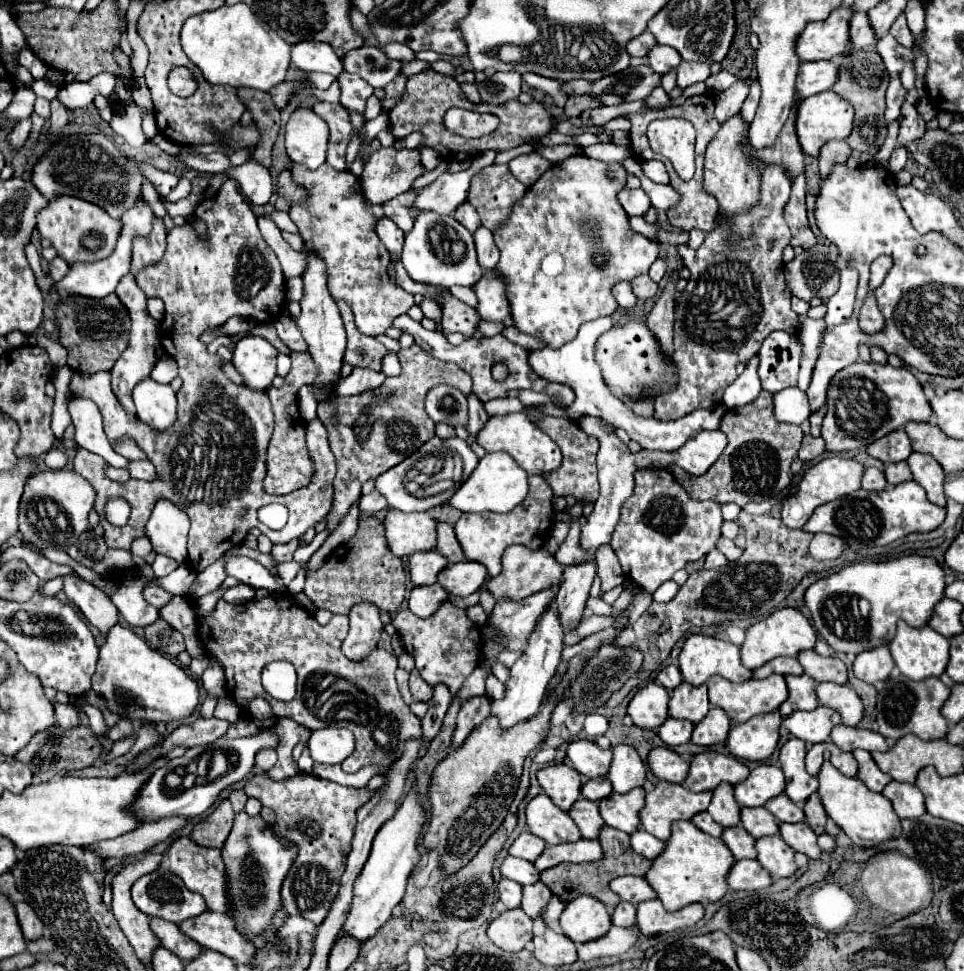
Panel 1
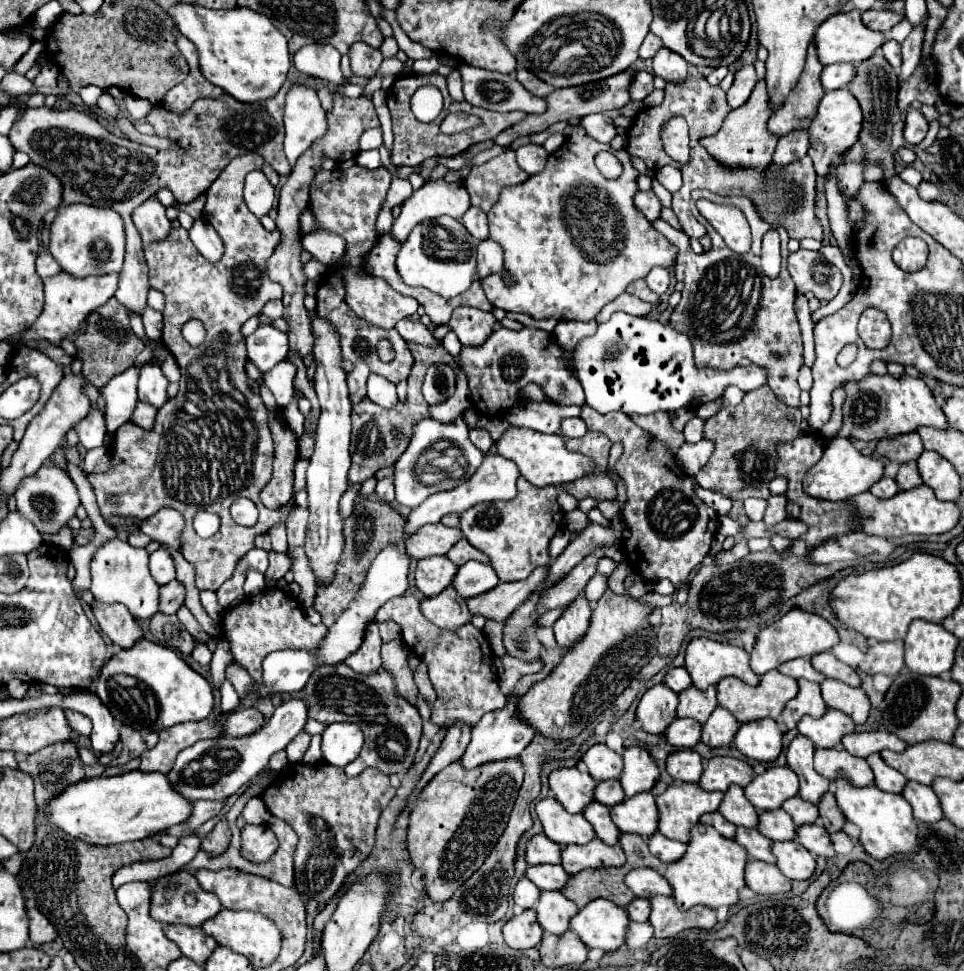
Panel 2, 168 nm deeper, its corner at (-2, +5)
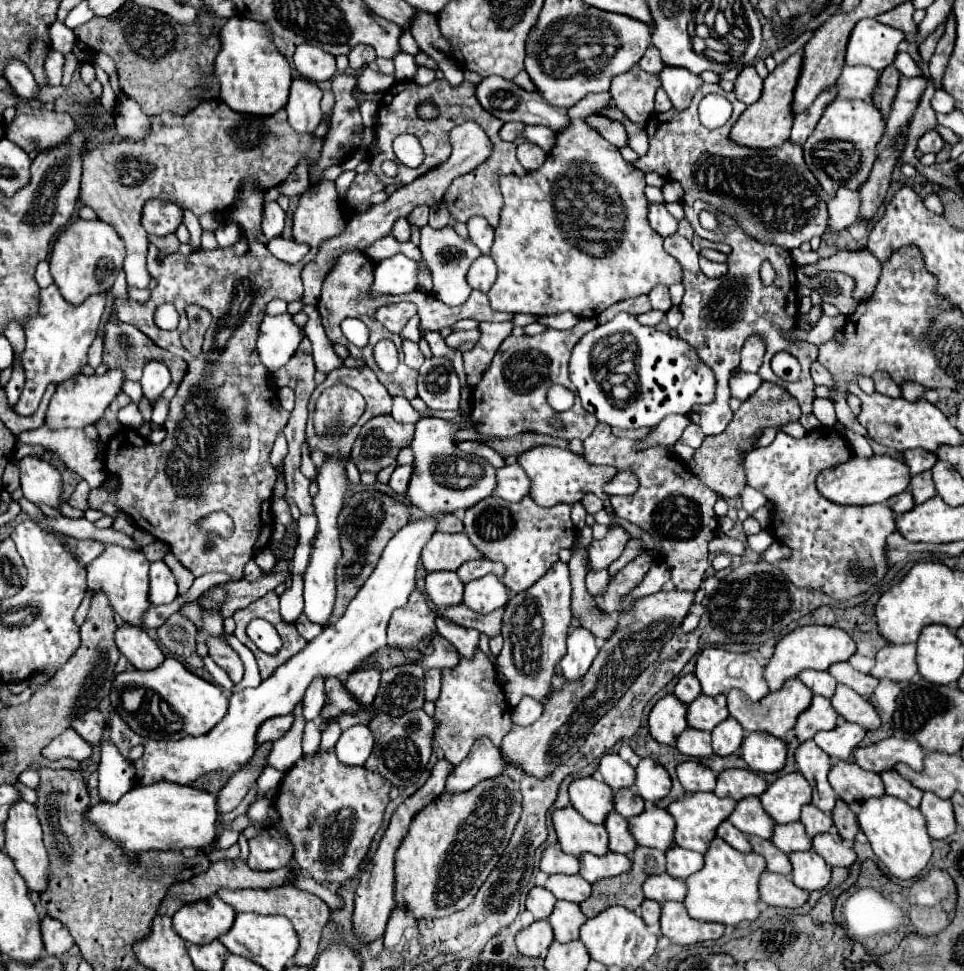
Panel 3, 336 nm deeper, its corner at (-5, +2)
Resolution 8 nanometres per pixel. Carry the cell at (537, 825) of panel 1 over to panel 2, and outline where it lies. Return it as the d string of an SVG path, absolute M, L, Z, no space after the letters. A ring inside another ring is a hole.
M545 797L535 805L545 835L559 845L585 845L595 837L591 823L583 815L571 815L555 797Z

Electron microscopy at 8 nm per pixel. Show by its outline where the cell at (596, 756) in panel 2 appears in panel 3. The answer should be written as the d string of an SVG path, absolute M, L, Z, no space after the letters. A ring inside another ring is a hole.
M604 754L602 760L600 760L600 766L598 766L600 774L604 776L606 784L614 790L620 790L620 788L632 788L634 786L634 780L636 780L636 770L624 762L618 754Z

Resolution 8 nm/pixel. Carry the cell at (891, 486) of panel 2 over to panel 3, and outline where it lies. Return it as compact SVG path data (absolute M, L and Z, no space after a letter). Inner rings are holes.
M902 492L902 494L898 494L898 496L892 496L886 504L888 504L896 514L904 514L904 512L908 512L908 510L912 510L912 508L916 506L916 502L914 502L914 498L912 498L910 492Z

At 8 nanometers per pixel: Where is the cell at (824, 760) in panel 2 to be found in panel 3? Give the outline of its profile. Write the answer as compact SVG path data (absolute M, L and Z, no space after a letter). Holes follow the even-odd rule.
M836 762L828 774L828 780L836 796L846 804L862 804L868 798L886 794L878 774L866 772L858 764L850 762Z

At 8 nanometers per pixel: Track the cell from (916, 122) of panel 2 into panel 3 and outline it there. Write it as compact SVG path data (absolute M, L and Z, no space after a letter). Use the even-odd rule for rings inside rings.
M936 130L926 132L926 134L918 140L918 150L920 150L922 154L928 154L928 152L938 154L942 148L944 148L944 140L940 138L940 134L938 134Z

